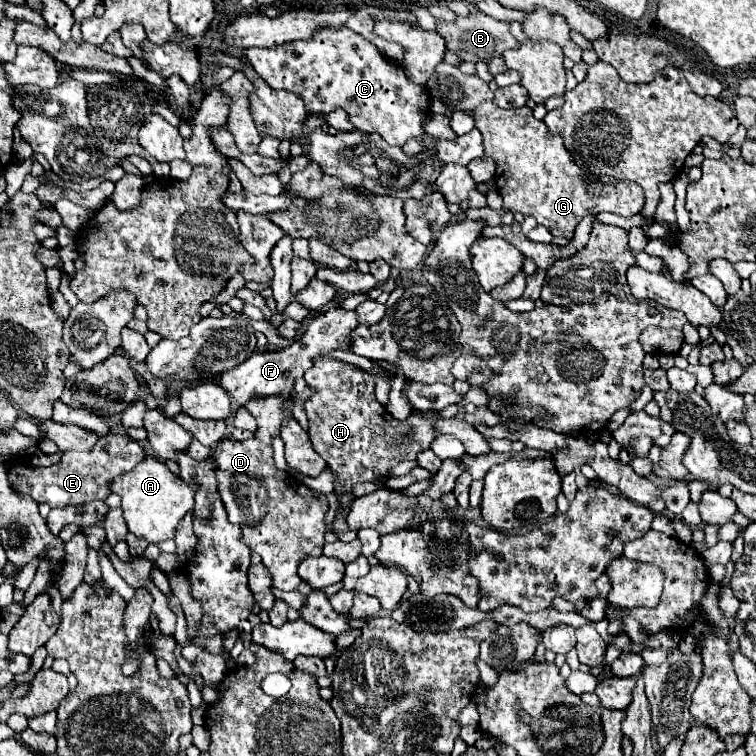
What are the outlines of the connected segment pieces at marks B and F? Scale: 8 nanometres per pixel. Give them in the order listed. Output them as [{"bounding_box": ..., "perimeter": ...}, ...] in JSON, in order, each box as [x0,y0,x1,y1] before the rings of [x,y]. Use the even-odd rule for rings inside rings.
[{"bounding_box":[437,11,519,63],"perimeter":[[[481,11],[471,13],[469,17],[457,17],[455,23],[439,21],[437,33],[441,37],[445,37],[449,51],[455,51],[457,55],[461,55],[463,61],[473,61],[473,63],[477,63],[477,59],[489,63],[491,59],[501,57],[503,51],[509,51],[509,49],[517,49],[519,47],[519,41],[511,35],[509,23],[497,21],[497,19],[493,19],[493,17],[489,17],[489,15],[481,13]]]},{"bounding_box":[215,305,359,407],"perimeter":[[[335,305],[327,311],[319,311],[319,313],[315,313],[315,317],[311,317],[305,323],[307,329],[303,331],[301,339],[297,339],[293,345],[289,345],[281,351],[253,353],[253,357],[249,357],[241,365],[215,375],[215,381],[223,389],[227,389],[233,405],[237,405],[237,407],[245,407],[253,397],[279,395],[279,397],[291,399],[293,391],[295,391],[295,379],[303,377],[303,373],[307,369],[311,369],[315,357],[333,353],[337,349],[351,351],[351,333],[357,329],[357,325],[359,325],[359,319],[357,319],[355,309],[343,309],[343,307]]]}]

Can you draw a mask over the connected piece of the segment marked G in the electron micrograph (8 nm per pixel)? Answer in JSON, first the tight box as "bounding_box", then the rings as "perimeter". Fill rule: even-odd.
{"bounding_box":[465,101,645,239],"perimeter":[[[485,101],[473,113],[475,127],[483,135],[485,155],[491,155],[497,161],[497,173],[493,179],[503,197],[503,207],[497,211],[488,207],[468,208],[465,211],[466,219],[485,219],[495,227],[501,223],[503,213],[521,211],[523,215],[535,217],[537,223],[547,227],[553,237],[571,239],[575,227],[585,215],[609,211],[615,215],[633,217],[641,211],[645,201],[637,185],[629,185],[629,181],[613,181],[611,177],[589,177],[581,173],[569,151],[563,147],[561,137],[551,135],[543,121],[533,117],[529,107],[505,111],[493,101]]]}

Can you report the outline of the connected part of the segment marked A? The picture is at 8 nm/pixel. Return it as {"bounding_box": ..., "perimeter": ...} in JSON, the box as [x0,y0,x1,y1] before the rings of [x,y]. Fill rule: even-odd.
{"bounding_box":[111,455,199,543],"perimeter":[[[149,455],[133,471],[115,477],[111,481],[111,491],[121,495],[123,517],[129,531],[149,543],[163,543],[165,539],[175,539],[177,527],[183,521],[185,513],[193,511],[195,493],[199,487],[183,481],[179,475],[171,473],[165,463]]]}

